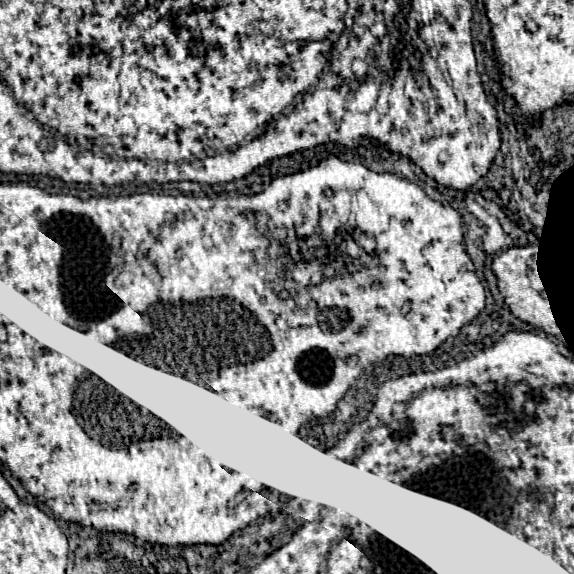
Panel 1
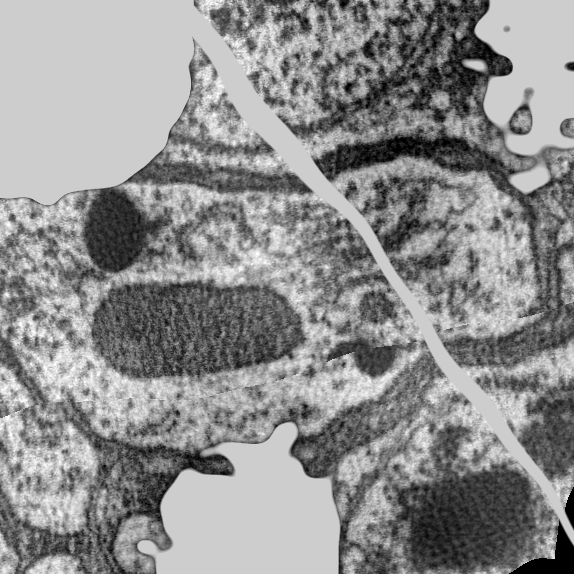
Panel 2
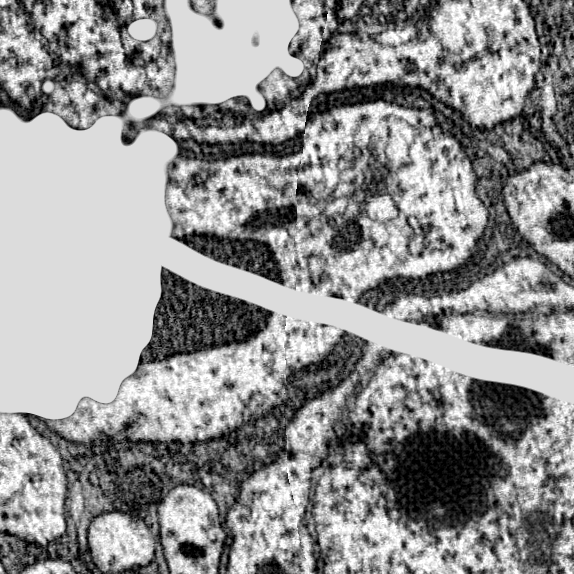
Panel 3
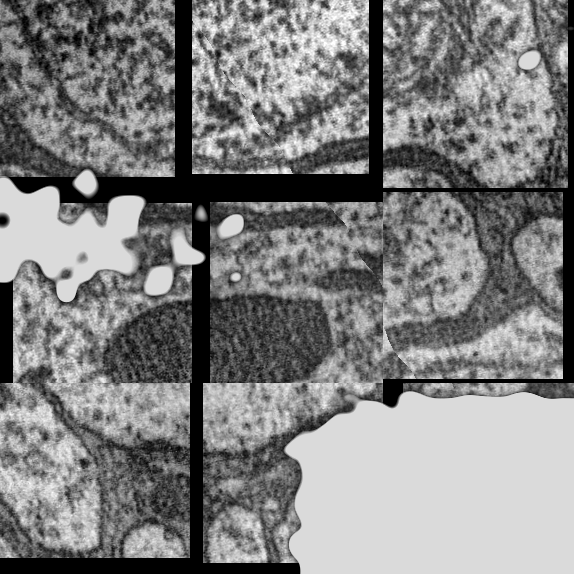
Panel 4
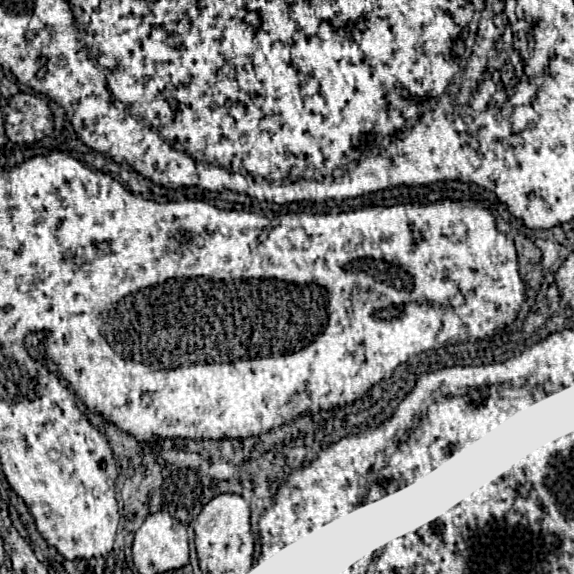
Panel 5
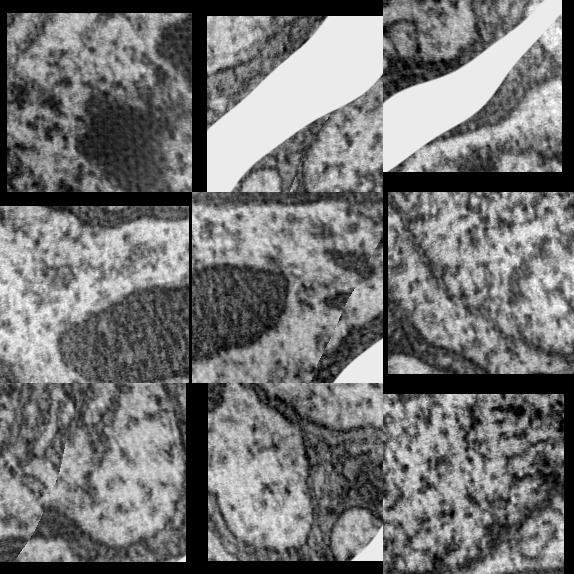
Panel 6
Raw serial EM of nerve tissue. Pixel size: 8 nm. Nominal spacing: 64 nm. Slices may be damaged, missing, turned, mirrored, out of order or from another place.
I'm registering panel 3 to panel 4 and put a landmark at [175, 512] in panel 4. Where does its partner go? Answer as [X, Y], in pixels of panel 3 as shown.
[139, 498]

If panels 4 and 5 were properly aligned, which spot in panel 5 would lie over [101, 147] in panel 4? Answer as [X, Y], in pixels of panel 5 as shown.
[148, 143]

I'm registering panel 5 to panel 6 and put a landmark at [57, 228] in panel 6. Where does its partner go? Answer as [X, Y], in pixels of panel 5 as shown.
[96, 195]

